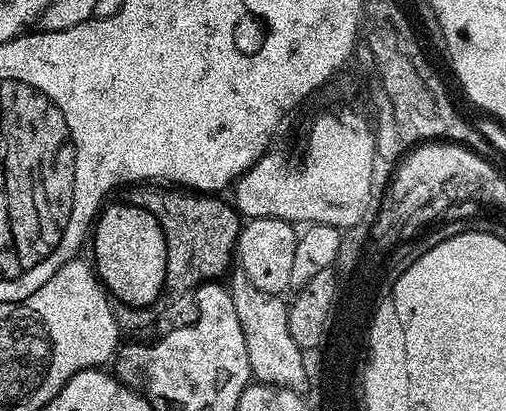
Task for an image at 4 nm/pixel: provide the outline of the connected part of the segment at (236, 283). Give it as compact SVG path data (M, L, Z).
M242 267L236 268L230 277L233 307L237 307L241 331L245 331L245 347L249 351L252 374L263 383L278 379L295 385L295 382L302 381L303 368L299 363L299 354L292 345L292 336L289 335L288 302L283 302L282 296L261 291L261 287L253 287L253 283L249 283L249 275L245 275Z

